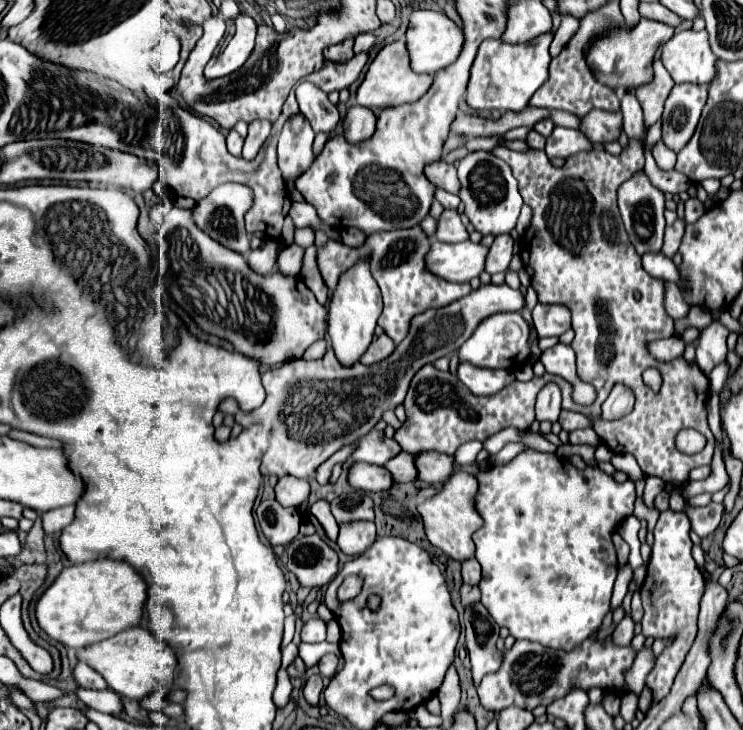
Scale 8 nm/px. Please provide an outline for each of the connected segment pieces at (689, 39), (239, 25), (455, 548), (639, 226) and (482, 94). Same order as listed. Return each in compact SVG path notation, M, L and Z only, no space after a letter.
M706 30L674 34L662 46L662 62L676 84L710 84L718 76L718 56L710 48Z
M238 14L236 18L236 34L228 42L224 50L210 58L204 69L204 76L214 80L236 72L250 56L256 38L256 20L248 14Z
M454 472L452 480L448 480L448 484L444 484L444 488L434 498L418 504L428 540L436 548L440 548L442 552L446 552L448 556L452 556L454 560L460 560L460 562L474 556L476 546L474 546L472 534L484 524L482 516L476 510L476 492L478 492L478 482L476 482L474 474Z
M644 170L636 172L636 176L632 176L628 182L624 182L618 188L618 206L620 206L620 214L624 220L624 226L628 230L630 242L634 244L636 252L640 256L648 254L648 252L660 252L662 250L662 238L664 238L664 192L660 188L656 188L650 178L646 176Z
M540 34L524 44L504 44L500 40L484 40L478 48L478 56L472 64L470 82L466 88L466 102L476 110L512 110L522 112L534 92L548 80L548 68L552 34Z

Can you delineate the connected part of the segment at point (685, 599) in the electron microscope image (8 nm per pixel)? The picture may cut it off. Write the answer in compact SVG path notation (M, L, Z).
M664 510L660 512L660 520L654 530L654 546L652 558L648 564L648 576L642 584L642 602L644 602L644 616L642 616L642 634L652 638L668 638L676 636L672 646L666 648L658 660L654 670L648 674L646 684L654 692L654 702L662 700L676 678L694 638L696 638L696 616L698 604L702 598L704 578L692 558L692 540L690 540L690 520L684 512Z

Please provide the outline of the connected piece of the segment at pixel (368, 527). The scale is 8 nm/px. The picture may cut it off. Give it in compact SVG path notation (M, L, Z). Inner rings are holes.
M342 522L338 534L338 546L344 554L358 556L376 540L374 522Z

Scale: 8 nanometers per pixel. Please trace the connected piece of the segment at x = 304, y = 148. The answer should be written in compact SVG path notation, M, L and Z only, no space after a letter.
M302 114L292 116L278 140L278 166L286 182L296 180L314 162L314 130Z

